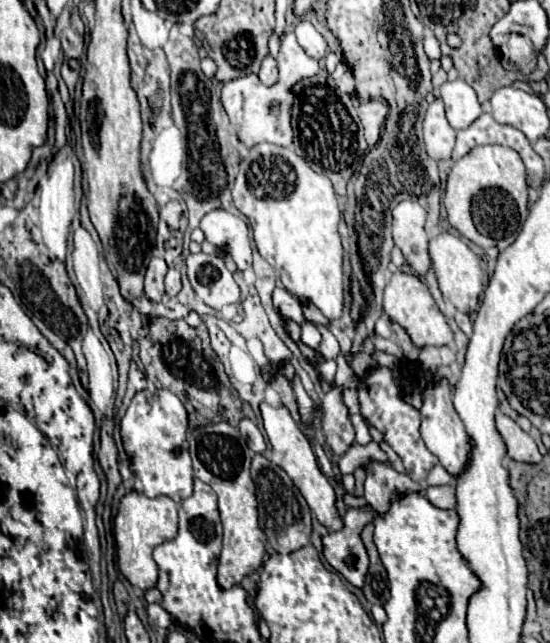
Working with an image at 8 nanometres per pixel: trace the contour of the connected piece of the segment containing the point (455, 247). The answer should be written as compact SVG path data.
M439 233L437 237L429 239L429 257L433 271L437 275L439 289L447 301L451 301L459 311L471 313L479 309L479 295L483 291L483 271L479 257L455 235Z

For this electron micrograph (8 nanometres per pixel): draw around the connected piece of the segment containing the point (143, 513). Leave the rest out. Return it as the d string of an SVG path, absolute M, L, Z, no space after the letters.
M129 491L121 503L119 511L113 521L115 529L115 543L117 543L117 565L119 571L125 575L125 579L139 589L155 587L157 581L157 565L151 557L153 549L177 533L177 503L169 497L155 497L149 499L143 493Z

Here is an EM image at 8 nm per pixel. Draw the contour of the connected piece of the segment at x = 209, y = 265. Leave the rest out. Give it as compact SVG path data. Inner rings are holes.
M189 255L187 277L197 297L217 311L239 301L239 287L233 273L225 267L219 255Z

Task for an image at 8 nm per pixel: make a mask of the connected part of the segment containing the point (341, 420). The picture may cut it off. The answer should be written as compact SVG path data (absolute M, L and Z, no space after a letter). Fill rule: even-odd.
M337 385L323 397L323 429L327 433L327 443L335 455L343 455L355 441L355 429L349 419L349 411L343 403L345 387Z

